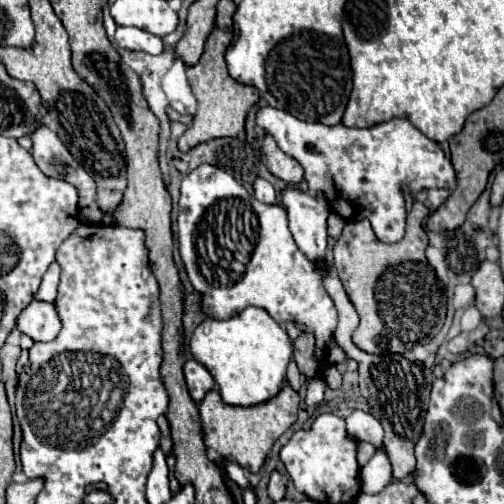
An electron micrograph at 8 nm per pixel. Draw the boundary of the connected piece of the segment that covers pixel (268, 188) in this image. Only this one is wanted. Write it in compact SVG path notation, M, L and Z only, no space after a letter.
M257 177L255 183L253 183L253 191L255 191L255 197L261 201L261 203L277 203L277 195L275 195L275 189L269 181Z

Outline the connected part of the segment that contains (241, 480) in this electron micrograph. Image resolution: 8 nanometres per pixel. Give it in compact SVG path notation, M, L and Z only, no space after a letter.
M223 461L223 469L225 469L225 473L227 473L229 478L237 483L242 490L245 490L249 486L249 481L244 469L239 467L237 463L233 463L233 461Z

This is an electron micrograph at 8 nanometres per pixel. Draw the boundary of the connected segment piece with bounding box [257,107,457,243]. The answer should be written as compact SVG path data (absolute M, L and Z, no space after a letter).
M261 107L257 125L273 135L283 153L301 163L311 195L323 193L331 211L347 221L369 219L377 239L383 243L401 241L405 233L407 213L401 185L409 185L411 193L437 187L453 191L457 185L455 169L443 149L407 119L391 119L367 129L349 129L341 123L329 127L301 121L281 109Z

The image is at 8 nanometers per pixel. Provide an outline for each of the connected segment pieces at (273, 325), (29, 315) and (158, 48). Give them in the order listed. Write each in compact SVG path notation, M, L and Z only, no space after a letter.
M247 307L231 319L207 317L193 331L189 349L195 361L205 365L213 375L223 401L243 407L263 403L277 395L293 357L293 343L287 331L261 307Z
M33 299L19 315L17 329L29 335L33 341L53 341L61 331L61 319L55 303Z
M117 27L114 36L115 45L127 51L145 51L151 55L159 55L163 51L161 37L149 35L137 27Z

